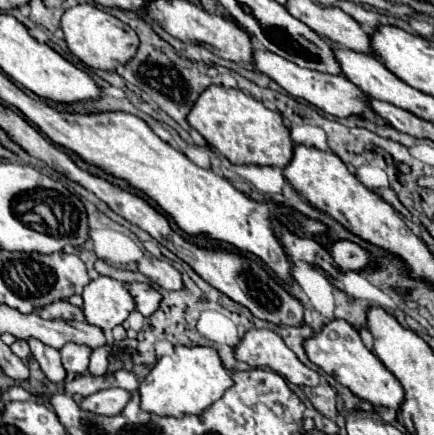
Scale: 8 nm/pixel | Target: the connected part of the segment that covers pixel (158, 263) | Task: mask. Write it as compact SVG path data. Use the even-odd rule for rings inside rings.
M144 256L138 262L138 270L142 274L146 274L154 284L158 284L164 290L184 288L182 274L168 260L160 260L160 258L154 258L154 256Z

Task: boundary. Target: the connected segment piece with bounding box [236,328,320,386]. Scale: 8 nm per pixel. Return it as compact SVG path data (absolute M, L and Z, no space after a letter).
M248 330L236 346L236 358L252 368L268 368L296 386L320 384L320 374L298 360L298 356L272 330Z

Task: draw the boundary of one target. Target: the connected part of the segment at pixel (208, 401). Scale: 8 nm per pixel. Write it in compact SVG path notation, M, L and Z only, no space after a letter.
M174 346L174 352L170 356L162 356L150 374L140 382L142 408L158 416L200 414L210 408L232 384L234 380L214 348Z

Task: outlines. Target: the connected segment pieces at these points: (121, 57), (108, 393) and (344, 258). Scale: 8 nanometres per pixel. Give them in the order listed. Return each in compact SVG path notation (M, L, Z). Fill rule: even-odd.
M88 4L68 8L62 16L62 30L72 54L76 54L86 66L98 70L114 72L118 66L124 66L128 60L132 60L132 56L136 56L136 48L140 46L136 32L128 24L120 22L116 16L104 12L102 8Z
M108 388L108 390L98 390L94 394L88 394L80 400L80 408L92 414L100 416L116 416L124 410L128 404L130 394L122 388Z
M346 240L334 242L330 254L342 270L362 270L370 262L370 254L366 250L362 250L360 246L356 246L352 242L346 242Z

